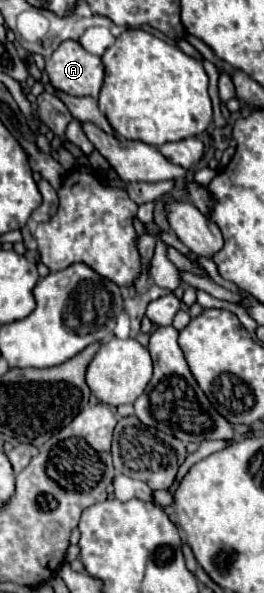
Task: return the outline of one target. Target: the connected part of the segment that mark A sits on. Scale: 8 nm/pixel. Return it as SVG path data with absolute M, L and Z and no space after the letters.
M65 40L47 60L49 82L55 90L69 96L97 98L103 86L103 62L99 56L89 54L79 42Z

